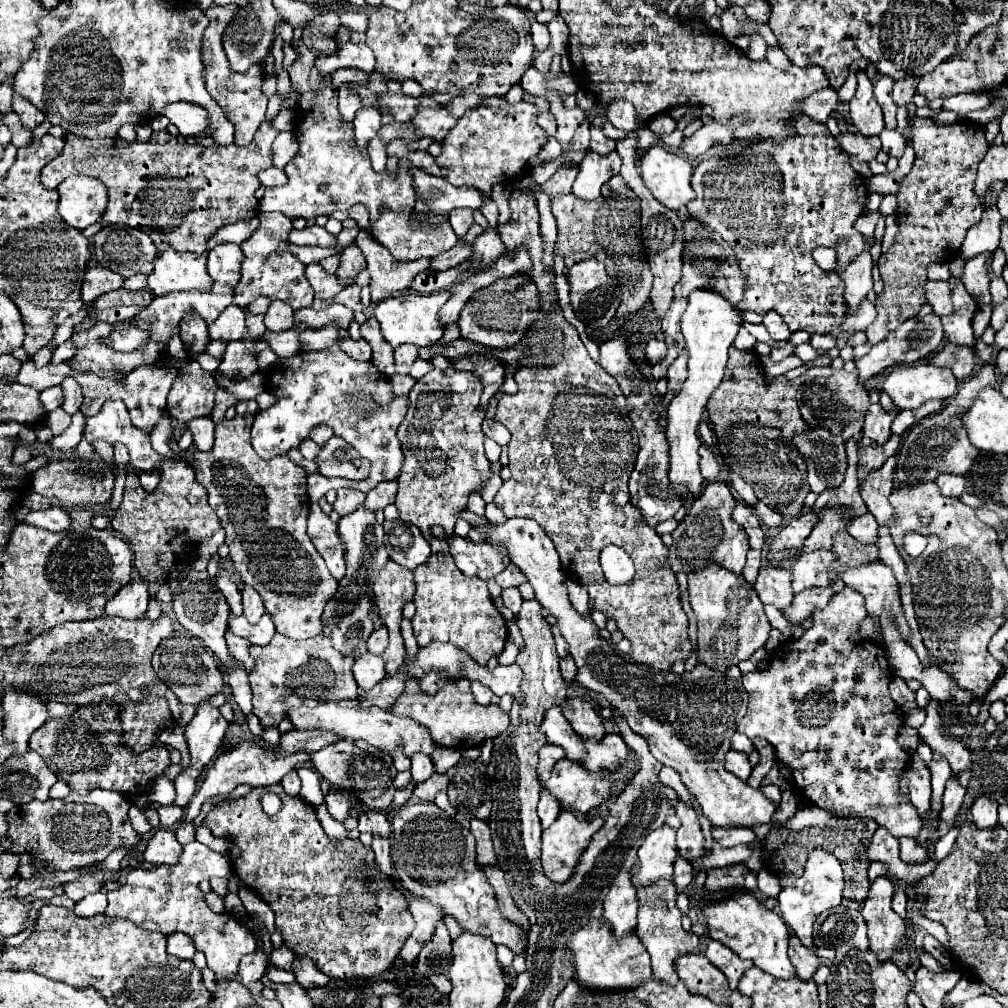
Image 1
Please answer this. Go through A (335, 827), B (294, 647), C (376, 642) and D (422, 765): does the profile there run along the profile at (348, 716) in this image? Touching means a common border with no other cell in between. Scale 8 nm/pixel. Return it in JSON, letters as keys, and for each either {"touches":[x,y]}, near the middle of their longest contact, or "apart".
{"A":"apart","B":{"touches":[308,706]},"C":"apart","D":{"touches":[421,752]}}

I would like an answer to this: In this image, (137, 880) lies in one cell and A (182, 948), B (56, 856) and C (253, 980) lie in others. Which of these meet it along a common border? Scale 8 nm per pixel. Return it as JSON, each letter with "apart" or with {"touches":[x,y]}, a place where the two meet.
{"A":{"touches":[187,936]},"B":"apart","C":{"touches":[240,960]}}

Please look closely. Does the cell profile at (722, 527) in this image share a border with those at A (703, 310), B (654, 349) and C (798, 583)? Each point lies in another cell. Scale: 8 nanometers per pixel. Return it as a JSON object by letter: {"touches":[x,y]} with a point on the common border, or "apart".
{"A":{"touches":[701,491]},"B":"apart","C":"apart"}

